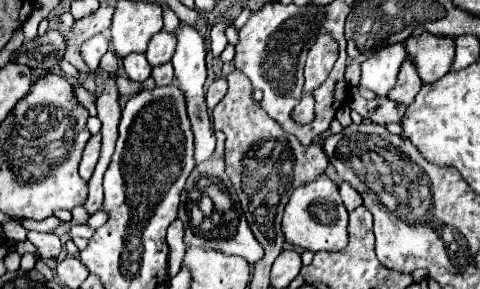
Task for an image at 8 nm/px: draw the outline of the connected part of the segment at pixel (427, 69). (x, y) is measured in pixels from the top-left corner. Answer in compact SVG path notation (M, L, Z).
M422 32L420 36L410 36L404 44L424 82L436 82L450 72L450 62L454 58L454 38Z

